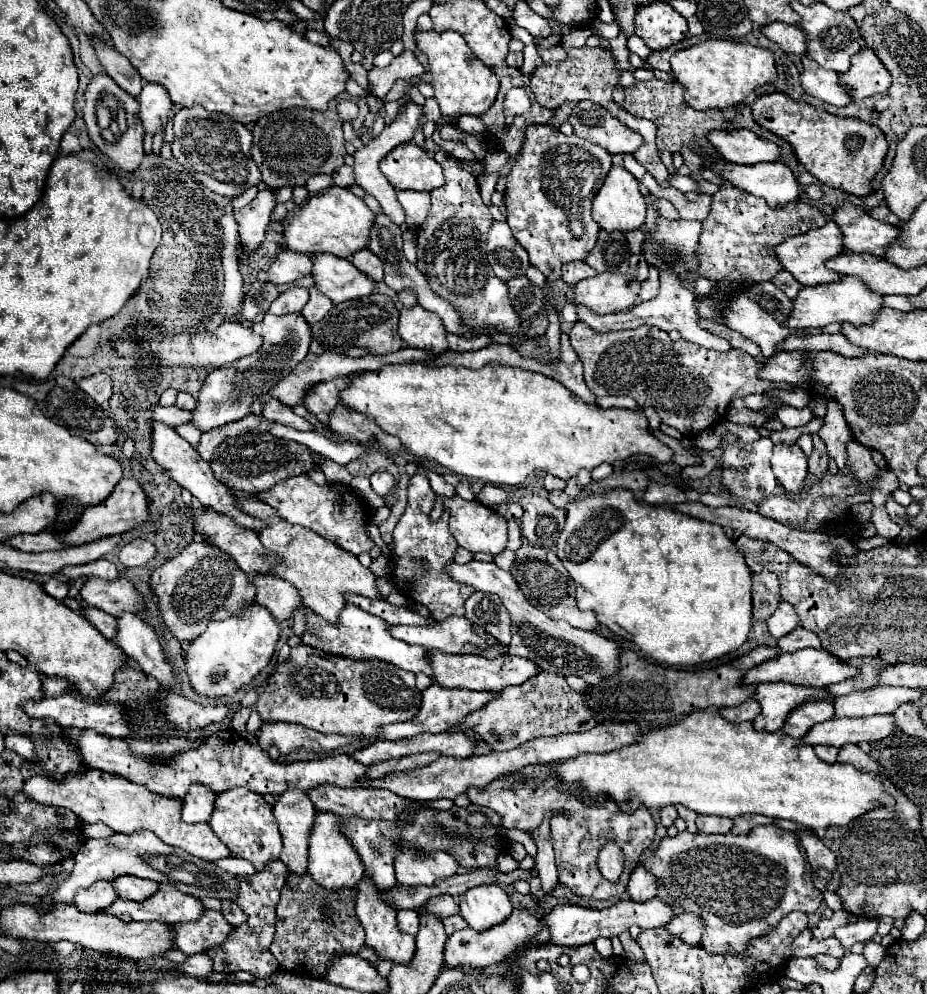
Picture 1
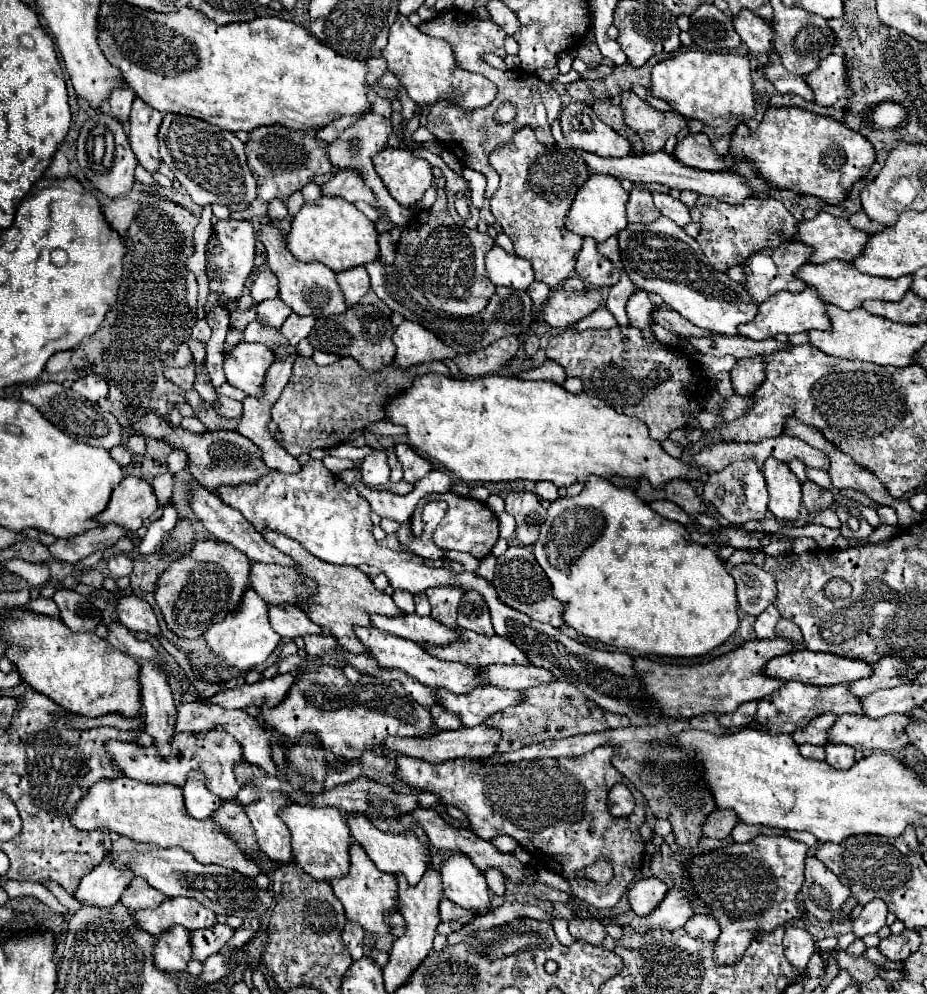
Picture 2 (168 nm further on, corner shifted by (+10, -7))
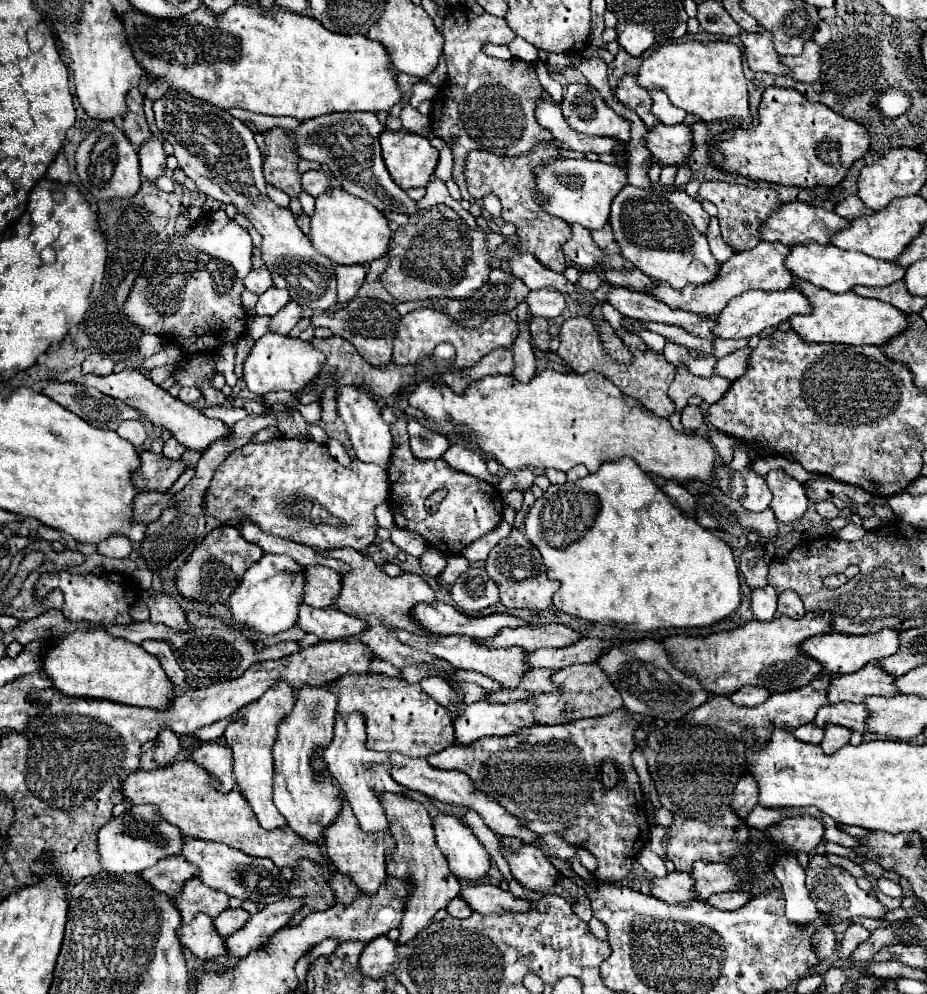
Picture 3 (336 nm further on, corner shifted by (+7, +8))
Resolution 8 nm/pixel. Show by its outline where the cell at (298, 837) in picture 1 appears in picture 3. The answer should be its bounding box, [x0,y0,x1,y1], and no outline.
[224,677,294,831]

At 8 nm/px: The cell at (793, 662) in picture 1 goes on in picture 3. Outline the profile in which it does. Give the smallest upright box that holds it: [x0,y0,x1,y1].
[802,629,900,673]

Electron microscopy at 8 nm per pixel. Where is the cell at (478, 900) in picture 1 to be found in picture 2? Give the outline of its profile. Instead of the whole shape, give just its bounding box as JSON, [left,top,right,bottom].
[441,854,489,916]

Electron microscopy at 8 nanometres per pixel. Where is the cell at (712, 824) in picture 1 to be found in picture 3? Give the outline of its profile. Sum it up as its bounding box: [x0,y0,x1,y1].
[732,777,758,817]

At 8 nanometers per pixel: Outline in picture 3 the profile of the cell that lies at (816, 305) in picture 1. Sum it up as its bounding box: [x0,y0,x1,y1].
[712,287,810,339]

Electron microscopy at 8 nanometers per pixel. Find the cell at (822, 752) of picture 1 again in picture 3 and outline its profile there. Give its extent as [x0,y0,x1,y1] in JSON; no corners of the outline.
[794,723,824,745]

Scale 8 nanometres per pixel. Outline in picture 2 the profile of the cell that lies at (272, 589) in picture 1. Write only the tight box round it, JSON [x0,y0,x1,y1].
[267,604,323,638]

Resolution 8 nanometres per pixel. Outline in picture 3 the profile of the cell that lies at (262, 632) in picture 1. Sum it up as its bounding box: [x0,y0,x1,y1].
[230,555,306,635]

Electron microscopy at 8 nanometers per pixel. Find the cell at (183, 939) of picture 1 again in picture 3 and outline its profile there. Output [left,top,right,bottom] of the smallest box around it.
[214,909,250,937]

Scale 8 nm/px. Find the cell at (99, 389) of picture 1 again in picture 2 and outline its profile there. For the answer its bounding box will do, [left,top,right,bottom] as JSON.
[71,374,107,402]

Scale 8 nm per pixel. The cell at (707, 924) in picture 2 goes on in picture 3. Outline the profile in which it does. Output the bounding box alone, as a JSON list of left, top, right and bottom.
[708,891,752,911]

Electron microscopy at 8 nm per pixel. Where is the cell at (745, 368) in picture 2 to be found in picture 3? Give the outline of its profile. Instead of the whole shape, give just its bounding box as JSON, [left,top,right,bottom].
[714,347,752,381]

